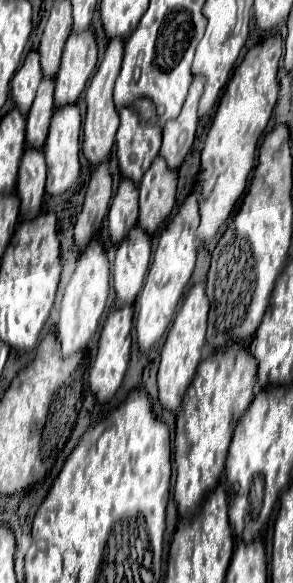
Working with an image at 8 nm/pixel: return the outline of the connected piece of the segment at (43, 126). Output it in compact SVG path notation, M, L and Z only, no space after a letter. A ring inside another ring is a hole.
M43 76L35 102L27 116L27 144L43 148L49 130L49 118L53 116L53 78Z

